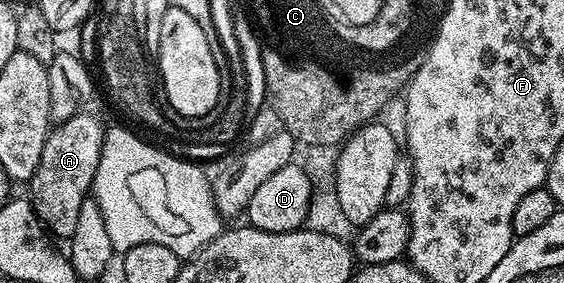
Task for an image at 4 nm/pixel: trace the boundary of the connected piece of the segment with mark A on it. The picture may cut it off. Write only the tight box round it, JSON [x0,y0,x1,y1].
[28,109,104,241]

